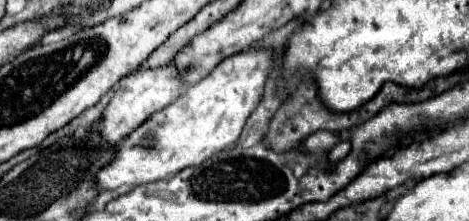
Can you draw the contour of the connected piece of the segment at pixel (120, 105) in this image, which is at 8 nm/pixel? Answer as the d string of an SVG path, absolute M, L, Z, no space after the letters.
M174 63L154 67L154 69L138 69L132 75L122 77L118 81L118 89L116 89L112 101L108 103L108 107L104 111L104 121L100 123L98 131L110 145L116 145L122 137L126 137L134 129L138 129L138 125L142 125L142 121L146 121L146 117L150 117L158 109L164 109L166 105L174 103L176 97L180 95L182 85L184 85L182 69L178 69Z

